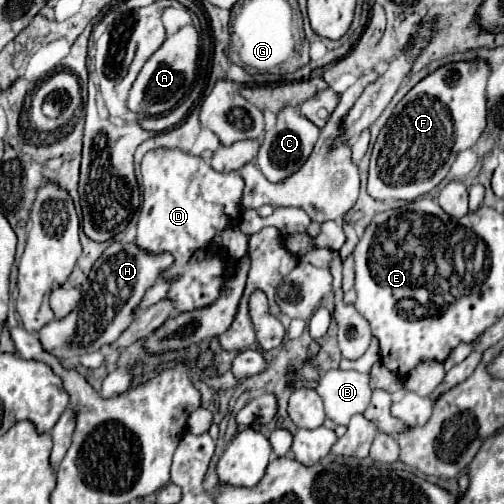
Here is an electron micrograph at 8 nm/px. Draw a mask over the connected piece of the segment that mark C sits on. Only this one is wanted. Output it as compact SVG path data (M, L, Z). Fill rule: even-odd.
M282 107L276 115L276 127L266 131L260 151L256 155L258 169L266 175L268 181L274 181L274 183L282 181L284 177L292 175L308 159L318 139L318 133L320 129L310 119L304 119L304 115L300 115L300 107Z

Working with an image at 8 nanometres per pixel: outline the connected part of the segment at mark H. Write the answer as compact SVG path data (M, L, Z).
M112 241L106 251L96 259L86 283L82 285L82 299L78 307L64 319L54 319L38 331L40 343L46 351L58 359L70 359L76 355L98 351L102 345L114 343L136 319L136 309L150 287L156 285L160 275L172 267L172 253L152 255L140 251L136 243Z

